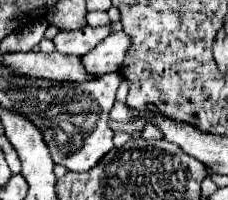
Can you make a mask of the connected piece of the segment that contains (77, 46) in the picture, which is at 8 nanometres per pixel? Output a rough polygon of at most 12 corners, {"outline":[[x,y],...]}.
{"outline":[[109,26],[57,32],[61,54],[83,56],[107,36]]}

